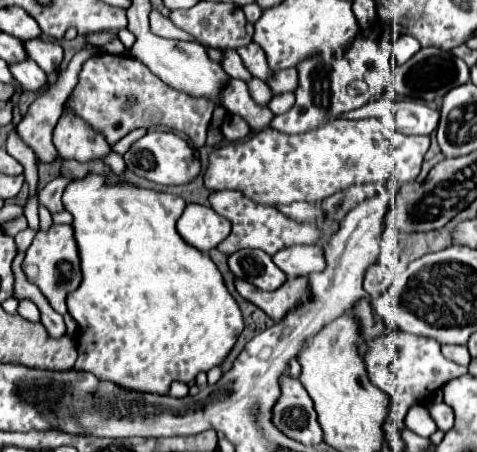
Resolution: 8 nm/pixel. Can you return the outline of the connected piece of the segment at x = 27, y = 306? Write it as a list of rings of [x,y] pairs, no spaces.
[[[29,300],[19,302],[17,314],[19,314],[21,318],[29,320],[29,322],[39,322],[39,310],[37,310],[37,306],[33,306],[33,302],[29,302]]]

